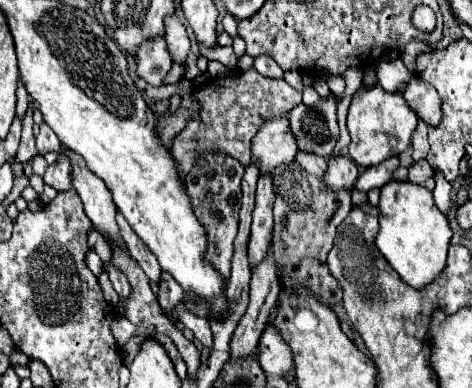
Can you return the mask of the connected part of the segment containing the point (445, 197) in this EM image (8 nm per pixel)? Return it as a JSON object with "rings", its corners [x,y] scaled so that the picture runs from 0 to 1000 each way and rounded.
{"rings":[[[924,441],[919,461],[924,461],[924,487],[915,492],[919,518],[941,549],[949,549],[958,539],[958,528],[962,528],[958,523],[958,477],[941,461],[941,451],[932,451],[932,441]]]}

